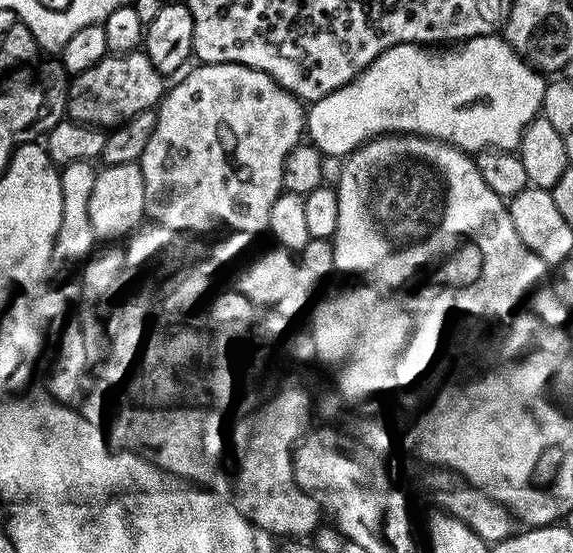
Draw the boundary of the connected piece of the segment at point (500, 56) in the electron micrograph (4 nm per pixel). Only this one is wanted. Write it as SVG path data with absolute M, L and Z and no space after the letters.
M499 34L478 36L454 46L398 44L378 56L359 75L358 83L371 84L372 137L388 134L429 136L468 154L518 149L525 126L540 115L543 95L548 86L544 73L536 72L525 63Z

